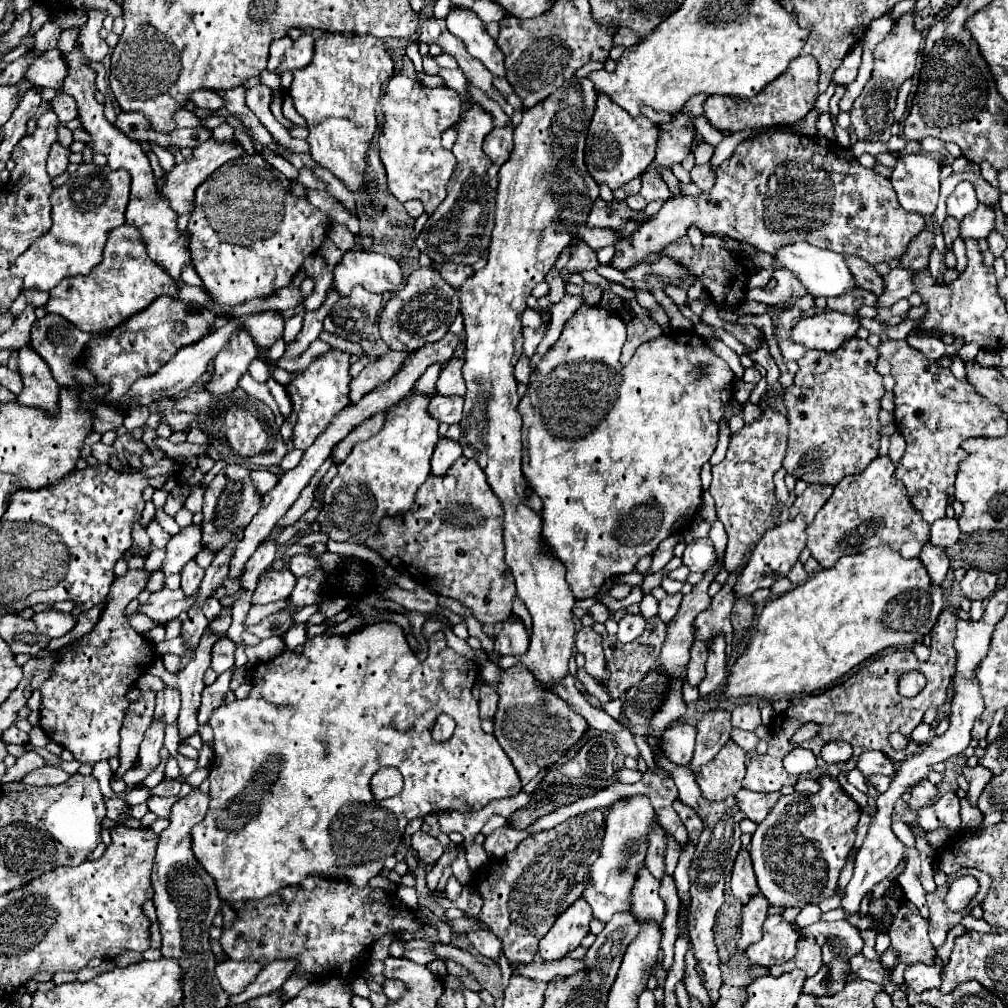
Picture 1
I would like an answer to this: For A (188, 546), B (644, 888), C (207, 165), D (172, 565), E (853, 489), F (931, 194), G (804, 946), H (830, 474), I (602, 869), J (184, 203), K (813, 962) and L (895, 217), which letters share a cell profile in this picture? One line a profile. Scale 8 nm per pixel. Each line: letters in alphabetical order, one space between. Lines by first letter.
A D
B
C J
E
F
G K
H
I
L

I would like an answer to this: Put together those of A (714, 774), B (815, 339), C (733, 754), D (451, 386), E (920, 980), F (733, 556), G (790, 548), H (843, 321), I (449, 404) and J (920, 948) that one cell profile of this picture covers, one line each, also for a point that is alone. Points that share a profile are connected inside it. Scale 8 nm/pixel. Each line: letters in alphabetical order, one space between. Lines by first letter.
A C
B H
D
E
F
G
I
J

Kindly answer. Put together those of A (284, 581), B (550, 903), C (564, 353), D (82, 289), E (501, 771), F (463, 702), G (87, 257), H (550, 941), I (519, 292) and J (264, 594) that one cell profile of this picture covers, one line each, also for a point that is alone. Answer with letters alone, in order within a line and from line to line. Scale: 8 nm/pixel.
A J
B
C
D
E F
G
H
I

